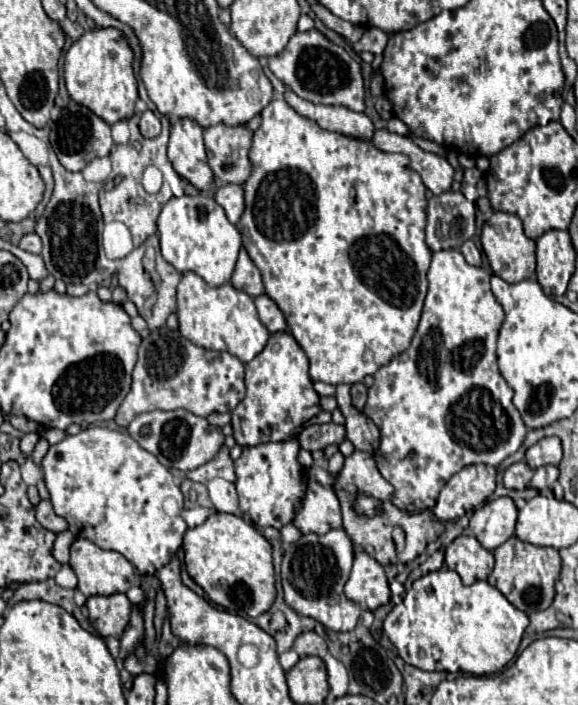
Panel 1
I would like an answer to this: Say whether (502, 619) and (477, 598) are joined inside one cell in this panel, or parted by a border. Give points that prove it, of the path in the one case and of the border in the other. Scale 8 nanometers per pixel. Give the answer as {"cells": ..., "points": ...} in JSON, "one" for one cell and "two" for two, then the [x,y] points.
{"cells":"one","points":[[486,621]]}

